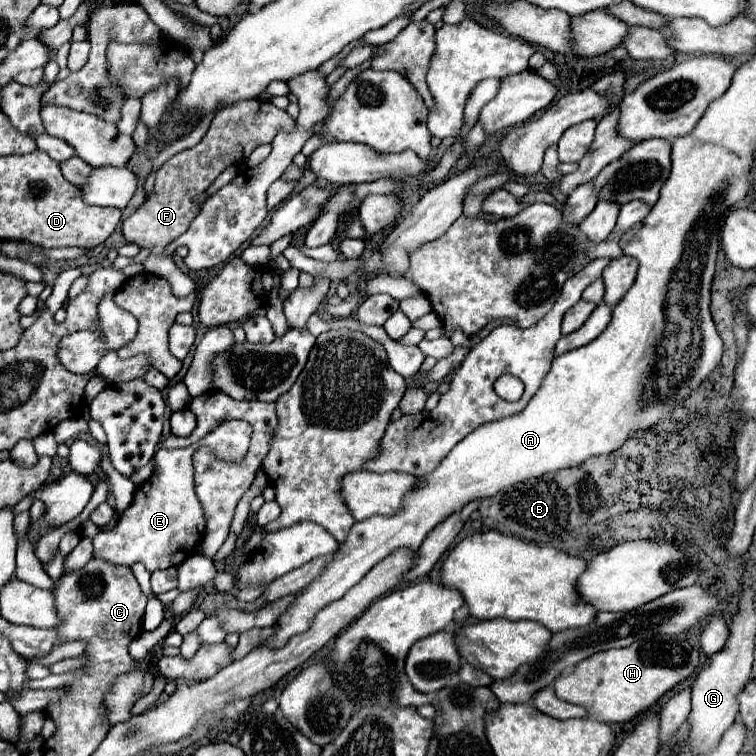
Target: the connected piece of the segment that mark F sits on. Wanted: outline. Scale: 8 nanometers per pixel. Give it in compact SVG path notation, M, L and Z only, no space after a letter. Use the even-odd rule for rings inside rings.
M258 99L240 101L230 108L220 110L214 116L210 130L206 132L200 144L172 156L156 172L154 194L122 226L128 242L134 242L142 248L150 248L150 256L146 258L146 270L162 278L168 278L176 294L192 292L194 282L190 284L188 276L186 276L186 284L182 284L182 278L178 282L172 282L172 258L162 256L166 246L172 240L176 240L180 234L184 234L190 222L200 212L200 208L192 204L192 198L196 194L202 194L228 166L246 160L256 146L270 144L276 132L292 132L292 128L296 128L296 122L284 110L276 108L269 101Z

